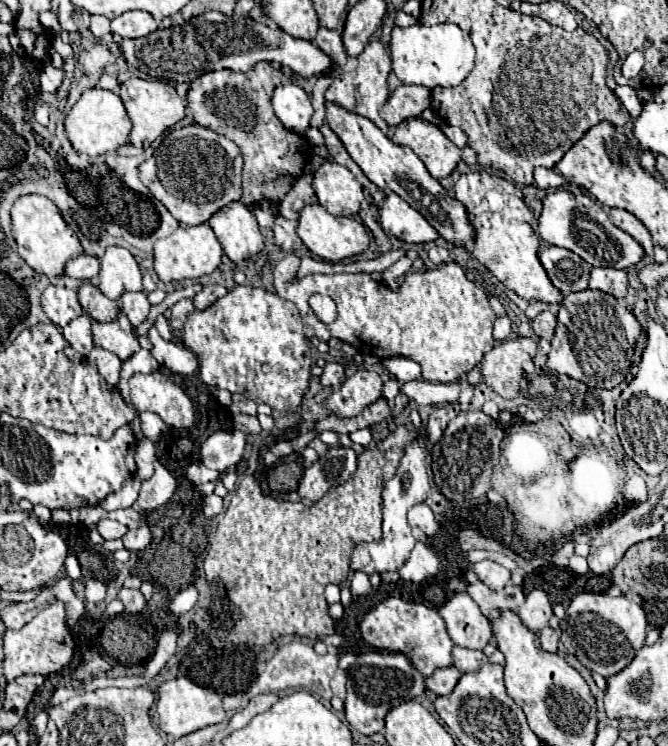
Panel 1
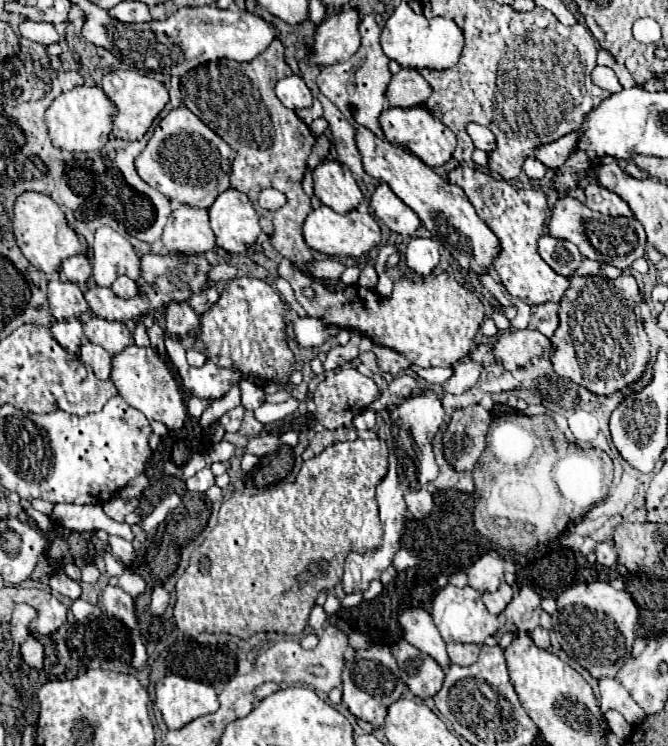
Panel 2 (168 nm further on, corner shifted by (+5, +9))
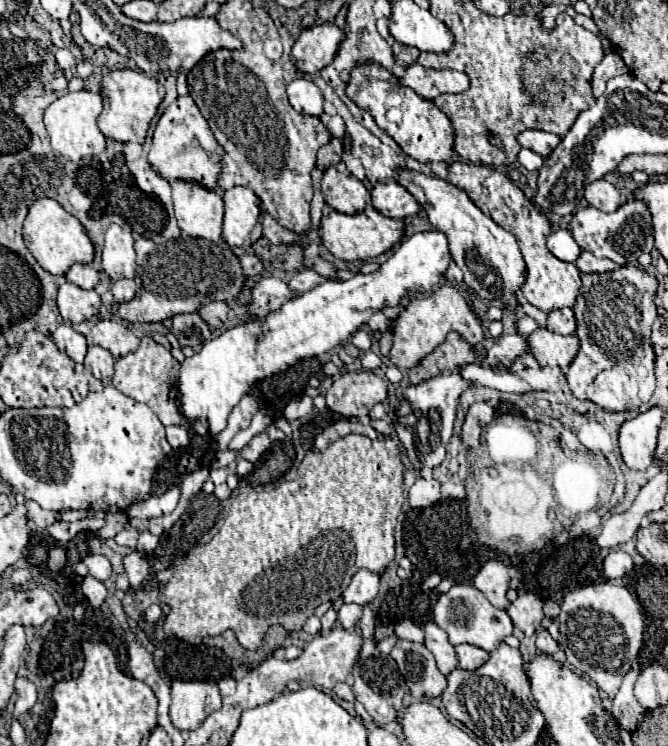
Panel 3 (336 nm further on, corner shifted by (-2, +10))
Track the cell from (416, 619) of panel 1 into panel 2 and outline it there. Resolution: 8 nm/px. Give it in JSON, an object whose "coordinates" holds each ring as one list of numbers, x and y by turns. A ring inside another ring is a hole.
{"coordinates":[[409,607,397,613,397,623,403,631,403,639,417,647,421,653,431,655,445,671,449,669,451,661,445,651,445,641,439,635,433,617,423,607]]}

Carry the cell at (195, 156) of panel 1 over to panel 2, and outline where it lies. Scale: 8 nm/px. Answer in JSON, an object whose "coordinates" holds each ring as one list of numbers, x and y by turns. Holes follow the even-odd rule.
{"coordinates":[[181,105,155,127,145,151,135,159,135,169,147,185,163,193,171,203,209,209,217,195,229,189,233,159,235,151,197,115]]}

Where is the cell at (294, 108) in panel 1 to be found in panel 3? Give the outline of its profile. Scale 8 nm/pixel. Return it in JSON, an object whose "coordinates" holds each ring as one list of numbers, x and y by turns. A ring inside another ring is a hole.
{"coordinates":[[296,78,294,82,288,84,288,100,292,108,300,114,308,116,320,116,322,114,322,90,306,78]]}

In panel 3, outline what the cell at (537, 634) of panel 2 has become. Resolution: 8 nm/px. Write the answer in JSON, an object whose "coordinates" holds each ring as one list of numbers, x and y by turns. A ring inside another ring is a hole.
{"coordinates":[[542,630,542,632,538,634,538,638,536,638,536,648,538,648,538,652,552,656,552,654,558,650,558,644,556,644,556,640,548,634,548,630]]}

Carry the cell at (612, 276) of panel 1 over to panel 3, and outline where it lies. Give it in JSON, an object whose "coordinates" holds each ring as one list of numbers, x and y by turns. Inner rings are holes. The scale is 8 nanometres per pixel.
{"coordinates":[[582,252,580,258,576,260,576,266,580,272,608,272,608,270,616,270,618,264,614,264,612,260,606,258,596,258,590,252]]}

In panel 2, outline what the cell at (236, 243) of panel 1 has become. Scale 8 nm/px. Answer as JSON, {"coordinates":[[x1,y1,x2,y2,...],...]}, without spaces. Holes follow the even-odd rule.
{"coordinates":[[237,189,221,193,211,205,209,217,217,245,227,253,245,255,261,233,259,215,253,211,249,199]]}

